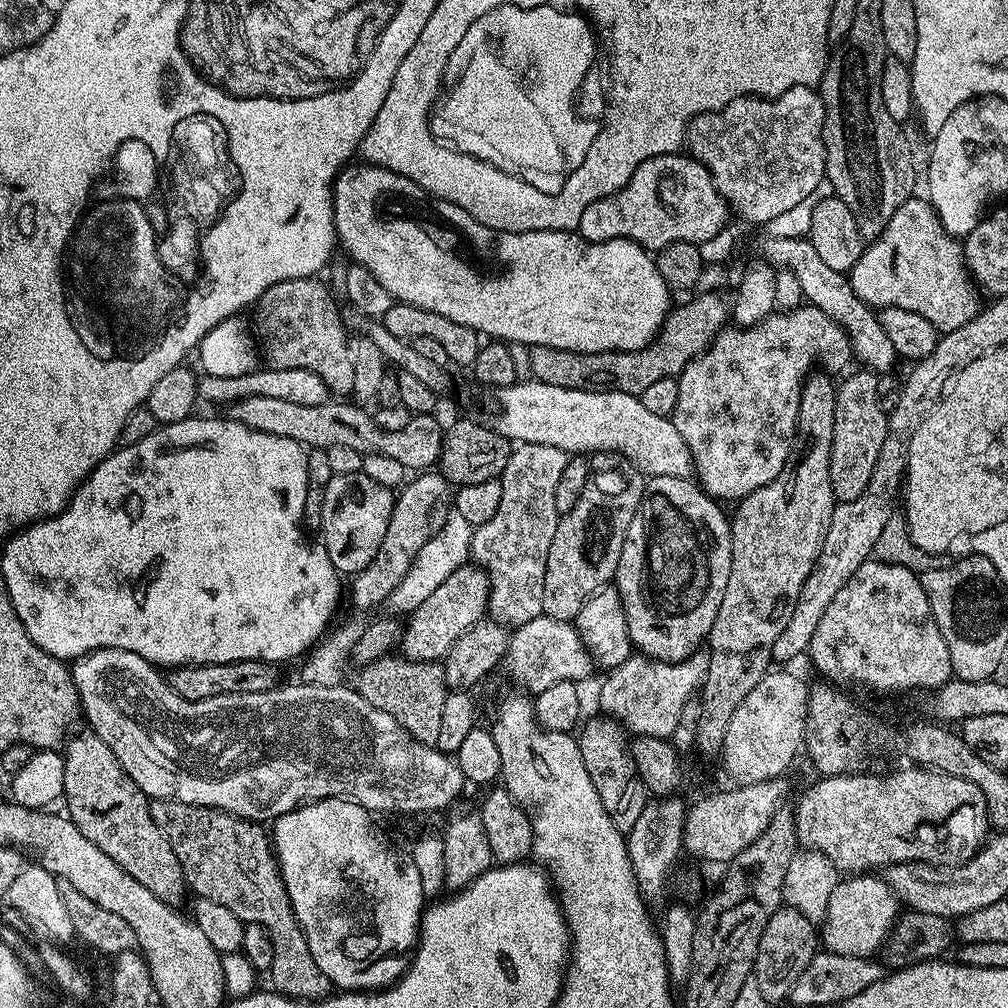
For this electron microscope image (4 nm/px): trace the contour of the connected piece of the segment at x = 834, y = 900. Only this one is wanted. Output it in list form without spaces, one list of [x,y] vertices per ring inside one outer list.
[[[849,875],[841,879],[834,886],[834,894],[830,894],[830,906],[826,906],[822,921],[823,947],[834,954],[875,957],[883,949],[901,911],[902,905],[894,890],[890,890],[888,883],[879,875]]]

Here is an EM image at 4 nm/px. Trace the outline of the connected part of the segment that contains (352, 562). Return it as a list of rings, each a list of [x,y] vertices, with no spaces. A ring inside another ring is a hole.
[[[363,471],[342,473],[330,478],[323,499],[319,535],[337,572],[355,574],[372,564],[374,554],[378,554],[378,546],[382,546],[382,538],[386,538],[386,526],[390,526],[393,503],[393,489],[380,485]]]

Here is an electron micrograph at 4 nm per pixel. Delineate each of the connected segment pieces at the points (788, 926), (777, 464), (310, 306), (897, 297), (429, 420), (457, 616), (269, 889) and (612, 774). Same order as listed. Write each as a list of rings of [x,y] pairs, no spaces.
[[[781,906],[769,920],[758,942],[755,961],[754,979],[758,990],[762,990],[762,998],[766,998],[769,1006],[776,1006],[792,995],[794,982],[806,966],[816,957],[818,951],[818,928],[798,910]]]
[[[801,306],[788,311],[776,310],[748,328],[724,327],[711,346],[682,369],[678,377],[678,406],[674,406],[670,419],[690,450],[703,487],[713,497],[736,502],[778,478],[792,453],[802,390],[815,360],[829,374],[843,373],[843,368],[854,360],[852,343],[834,318],[817,308]]]
[[[307,276],[297,280],[278,282],[267,288],[260,299],[254,305],[256,311],[256,324],[254,320],[254,332],[258,337],[262,356],[265,356],[267,367],[286,370],[310,370],[326,382],[329,393],[344,398],[351,393],[354,386],[354,365],[350,363],[350,350],[348,349],[349,333],[344,333],[344,324],[336,313],[336,304],[332,301],[332,292],[320,281],[320,278]]]
[[[909,196],[906,202],[902,202],[902,206],[898,206],[898,210],[894,210],[894,218],[890,218],[882,234],[865,247],[857,264],[851,268],[850,279],[854,294],[858,294],[861,302],[869,308],[881,310],[901,307],[902,310],[913,311],[926,318],[937,332],[943,334],[950,330],[958,330],[958,326],[966,326],[970,318],[979,314],[982,296],[964,263],[961,241],[945,232],[931,204],[927,199],[920,197],[919,200],[918,196]]]
[[[251,396],[235,400],[227,405],[227,419],[258,430],[262,434],[274,434],[278,438],[290,438],[304,445],[305,449],[329,449],[344,447],[358,451],[363,457],[380,454],[400,462],[412,472],[431,469],[440,459],[442,451],[443,427],[431,414],[413,415],[406,427],[396,431],[382,430],[375,415],[354,402],[325,402],[318,406],[298,406],[298,402],[285,402],[283,398],[262,398]]]
[[[467,562],[454,570],[442,586],[424,602],[417,604],[416,609],[407,617],[398,645],[404,659],[443,661],[451,647],[458,642],[458,638],[480,620],[485,619],[489,594],[488,573],[483,568]]]
[[[152,800],[150,814],[166,834],[174,854],[178,854],[185,885],[191,891],[193,888],[197,897],[226,906],[231,913],[243,920],[245,925],[261,924],[268,932],[269,940],[273,944],[273,966],[270,977],[272,977],[271,987],[275,991],[282,996],[290,997],[291,1000],[324,1000],[327,996],[333,995],[332,980],[326,978],[322,970],[318,970],[318,962],[314,962],[314,954],[310,954],[310,946],[306,946],[306,934],[290,906],[290,898],[286,894],[286,886],[280,876],[280,865],[263,823],[244,820],[241,816],[219,812],[216,808],[203,808],[197,804],[183,804],[173,800]]]
[[[595,715],[589,720],[587,717],[578,732],[582,762],[586,762],[586,771],[590,773],[590,779],[598,789],[602,806],[606,806],[606,814],[610,814],[610,822],[614,822],[614,826],[618,826],[618,830],[626,834],[634,830],[634,822],[642,818],[642,810],[650,803],[650,796],[640,780],[640,772],[629,751],[630,744],[625,729],[612,716]]]

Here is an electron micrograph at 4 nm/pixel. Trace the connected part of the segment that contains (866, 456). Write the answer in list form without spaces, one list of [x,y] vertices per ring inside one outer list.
[[[871,370],[845,375],[836,389],[834,406],[834,446],[830,446],[830,486],[841,504],[868,491],[878,453],[888,433],[888,412],[880,405],[881,377]]]

